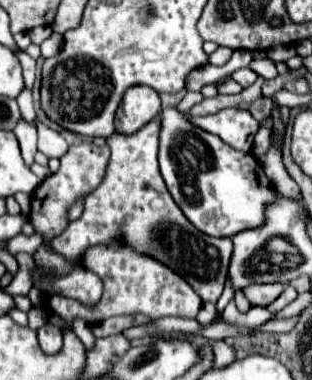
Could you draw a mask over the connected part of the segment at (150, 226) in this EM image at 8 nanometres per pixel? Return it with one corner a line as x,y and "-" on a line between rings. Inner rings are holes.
158,114
144,128
134,134
112,134
106,142
110,146
110,162
106,168
106,176
100,186
90,192
84,200
84,212
78,220
70,222
66,230
50,240
50,248
64,256
74,268
64,278
48,278
40,266
34,270
34,288
44,294
58,294
66,298
74,298
86,306
92,306
102,296
102,280
98,274
86,270
82,266
82,254
100,244
110,244
114,240
126,240
138,254
146,254
170,270
178,272
202,298
202,302
212,302
220,298
226,284
226,268
230,264
232,240
214,240
212,236
202,236
184,216
182,210
174,204
170,192
158,170
158,134
160,134

